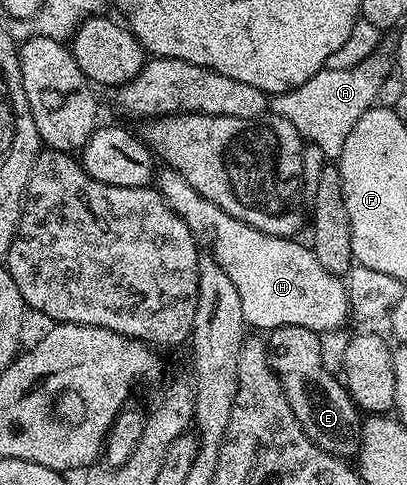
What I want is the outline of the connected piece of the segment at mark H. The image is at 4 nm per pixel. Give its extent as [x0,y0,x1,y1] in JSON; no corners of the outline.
[156,168,351,336]

